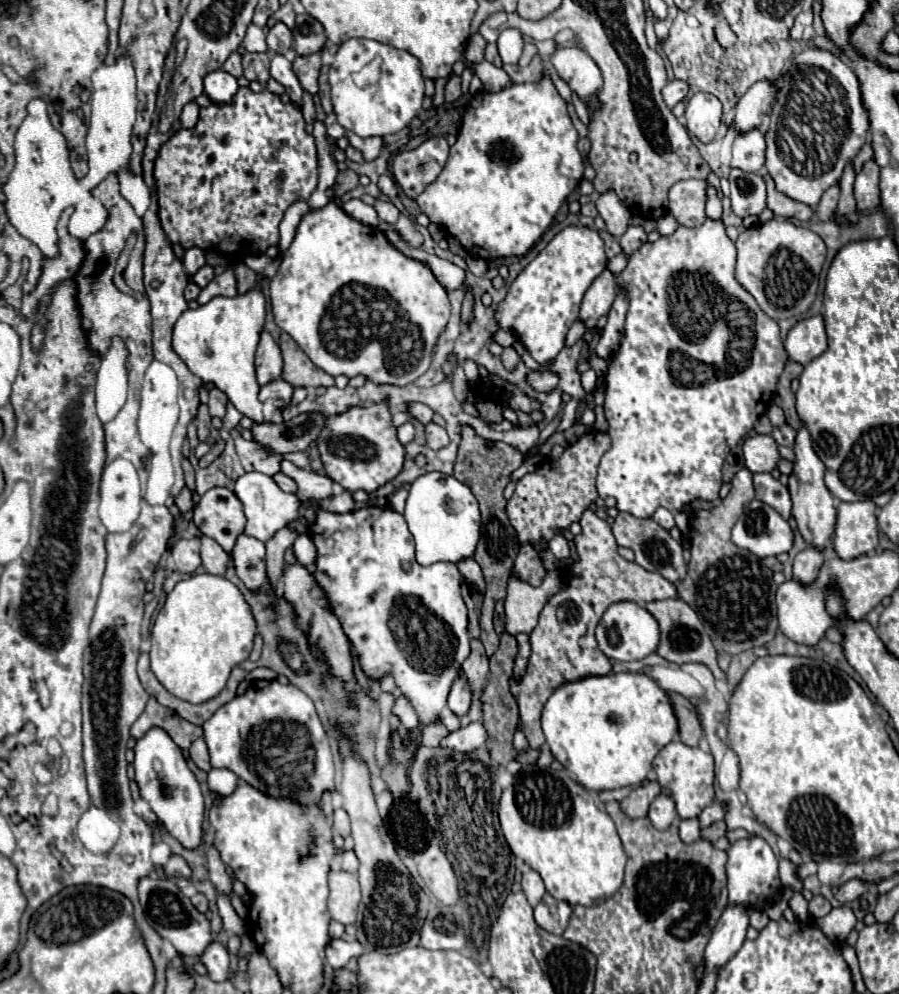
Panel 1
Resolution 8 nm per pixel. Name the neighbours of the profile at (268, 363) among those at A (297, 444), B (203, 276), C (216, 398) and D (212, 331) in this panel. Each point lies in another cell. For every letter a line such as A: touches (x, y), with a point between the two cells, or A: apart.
A: apart
B: apart
C: apart
D: touches (254, 359)

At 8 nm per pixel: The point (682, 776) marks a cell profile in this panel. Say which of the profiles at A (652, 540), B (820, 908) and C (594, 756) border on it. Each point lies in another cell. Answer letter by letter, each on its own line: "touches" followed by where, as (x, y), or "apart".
A: apart
B: apart
C: touches (658, 752)

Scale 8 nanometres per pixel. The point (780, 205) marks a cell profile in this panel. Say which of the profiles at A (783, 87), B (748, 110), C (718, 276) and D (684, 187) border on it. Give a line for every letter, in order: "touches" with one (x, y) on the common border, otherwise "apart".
A: touches (786, 194)
B: apart
C: apart
D: apart

